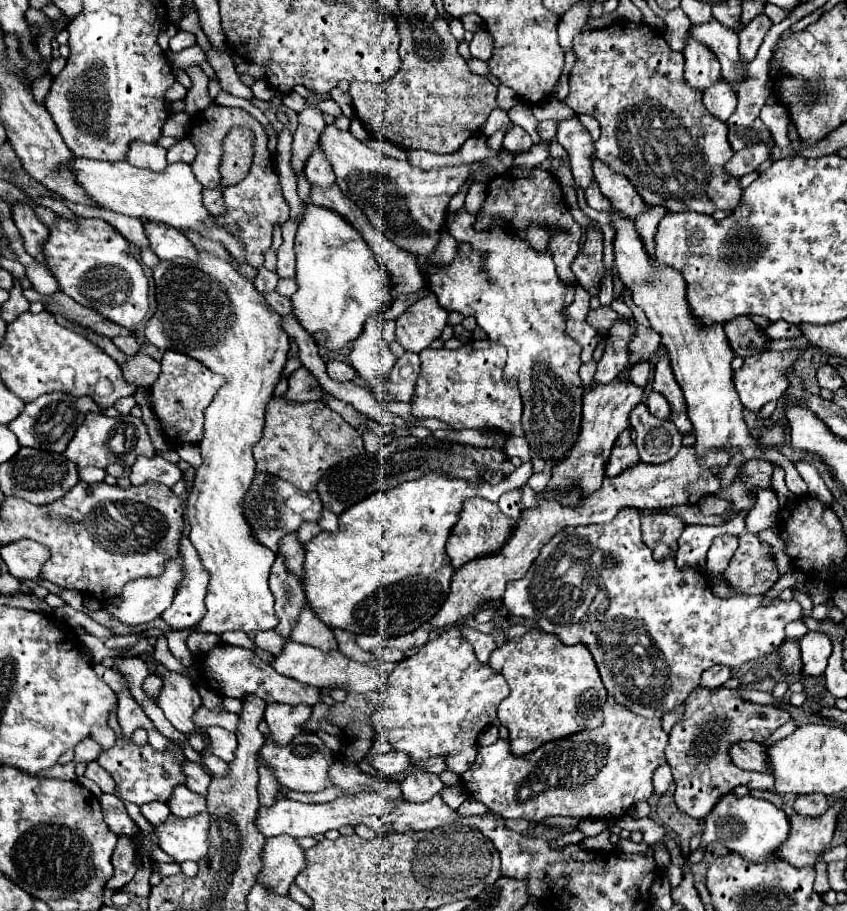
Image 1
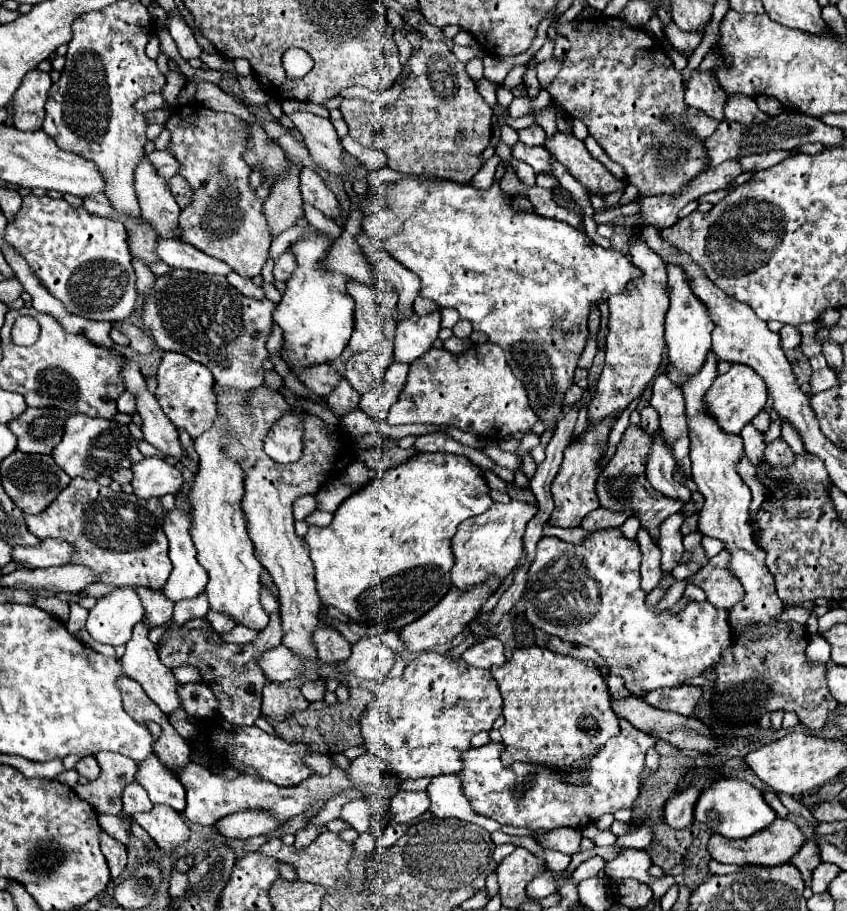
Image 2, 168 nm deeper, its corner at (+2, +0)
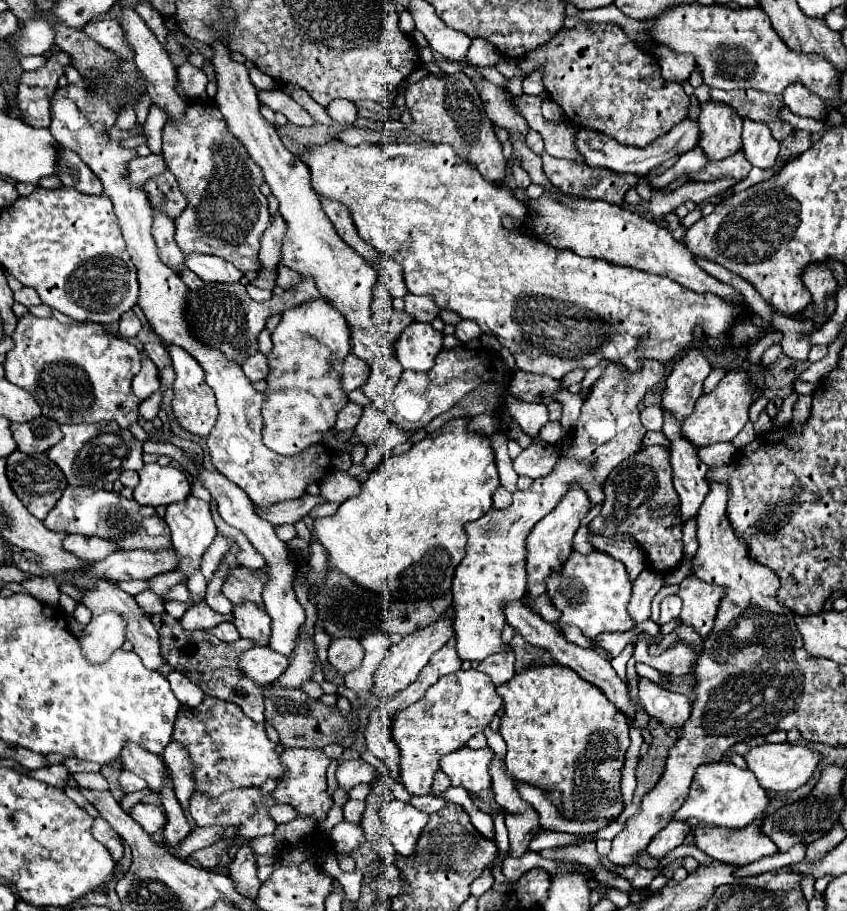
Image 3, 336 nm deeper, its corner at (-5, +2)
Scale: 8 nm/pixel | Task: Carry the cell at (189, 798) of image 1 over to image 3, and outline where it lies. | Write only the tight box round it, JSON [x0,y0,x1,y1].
[119,743,165,793]

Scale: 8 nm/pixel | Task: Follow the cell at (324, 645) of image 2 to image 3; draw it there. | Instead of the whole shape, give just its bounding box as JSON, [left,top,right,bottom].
[329,637,363,675]

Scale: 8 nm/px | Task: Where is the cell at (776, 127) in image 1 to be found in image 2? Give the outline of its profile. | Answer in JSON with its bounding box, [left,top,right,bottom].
[724,93,770,125]

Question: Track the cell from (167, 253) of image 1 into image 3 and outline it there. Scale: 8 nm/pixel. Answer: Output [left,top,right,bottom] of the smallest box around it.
[185,255,243,283]

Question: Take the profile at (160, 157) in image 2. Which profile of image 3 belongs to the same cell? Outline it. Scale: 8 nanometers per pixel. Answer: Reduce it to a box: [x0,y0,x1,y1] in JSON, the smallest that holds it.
[127,155,165,187]

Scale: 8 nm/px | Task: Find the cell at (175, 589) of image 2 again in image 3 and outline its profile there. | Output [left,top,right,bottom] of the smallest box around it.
[165,495,217,577]

